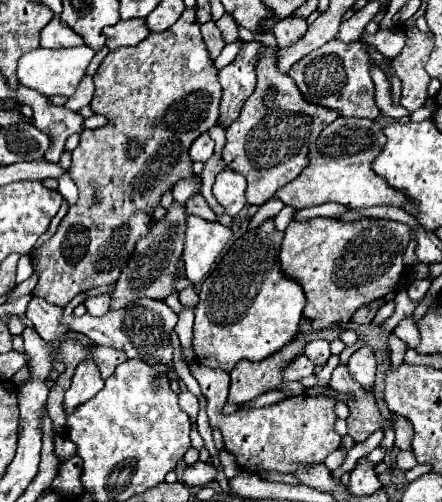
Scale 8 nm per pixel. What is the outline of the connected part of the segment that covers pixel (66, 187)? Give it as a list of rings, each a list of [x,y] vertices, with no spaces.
[[[63,172],[63,174],[57,178],[57,182],[59,182],[59,188],[57,188],[57,190],[61,192],[61,196],[67,198],[69,204],[75,204],[75,202],[77,202],[77,186],[75,186],[75,182],[71,180],[69,172]]]

